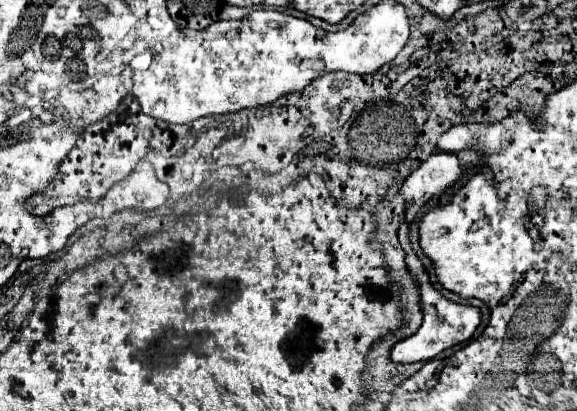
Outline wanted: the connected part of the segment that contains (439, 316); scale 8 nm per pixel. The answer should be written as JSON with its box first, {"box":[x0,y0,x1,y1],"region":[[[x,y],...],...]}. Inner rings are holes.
{"box":[391,226,481,362],"region":[[[401,226],[399,230],[399,242],[407,254],[407,266],[409,266],[409,272],[413,274],[413,278],[417,278],[419,282],[419,288],[421,288],[421,310],[423,310],[423,324],[421,328],[411,336],[411,338],[405,338],[401,342],[397,342],[391,350],[391,360],[393,362],[425,362],[425,360],[433,360],[439,352],[455,346],[455,344],[461,344],[461,342],[467,342],[473,332],[477,330],[477,326],[481,324],[481,310],[475,308],[475,306],[467,306],[467,304],[455,304],[447,298],[443,298],[439,294],[439,290],[431,284],[429,280],[429,274],[423,266],[423,262],[419,260],[419,256],[413,252],[411,248],[411,240],[409,240],[409,230],[407,226]]]}

